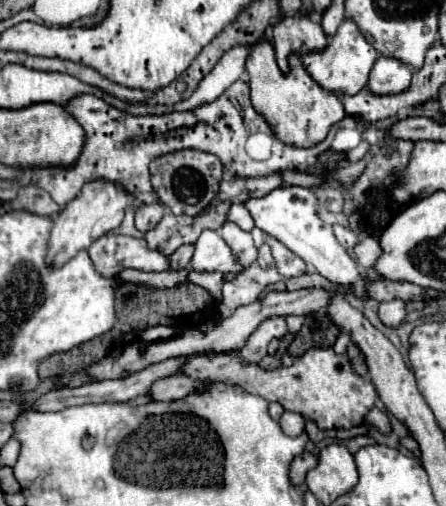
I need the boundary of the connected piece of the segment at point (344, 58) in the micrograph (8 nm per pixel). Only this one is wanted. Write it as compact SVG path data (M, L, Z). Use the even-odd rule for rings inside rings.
M345 19L341 23L341 27L337 29L337 33L333 37L329 37L329 43L323 51L301 55L301 61L307 69L307 73L311 75L311 79L315 83L319 83L325 91L335 93L335 95L355 95L367 85L369 71L377 57L379 57L377 51L365 41L361 31L357 29L357 25L351 19Z

